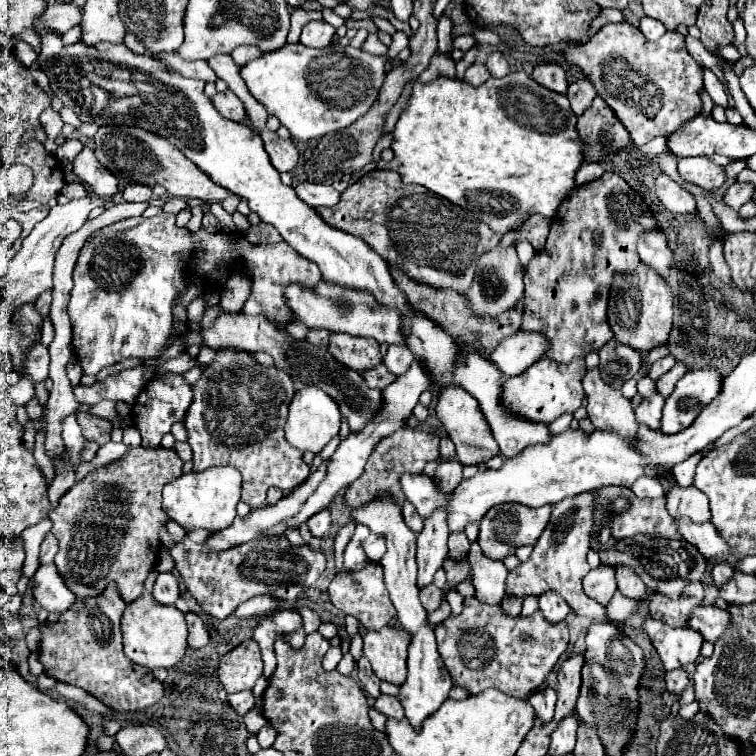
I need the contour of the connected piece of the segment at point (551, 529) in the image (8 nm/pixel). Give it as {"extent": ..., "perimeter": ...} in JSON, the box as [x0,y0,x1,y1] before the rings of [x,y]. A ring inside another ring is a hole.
{"extent":[506,490,610,622],"perimeter":[[[590,490],[574,498],[564,498],[562,502],[554,504],[550,522],[542,532],[542,536],[538,538],[538,542],[534,544],[534,552],[530,560],[524,562],[518,570],[512,570],[508,574],[508,580],[506,580],[508,596],[520,596],[520,598],[528,594],[540,596],[550,588],[550,590],[556,590],[578,616],[590,618],[592,622],[610,622],[606,616],[606,608],[590,600],[582,588],[582,576],[590,572],[586,554],[590,550],[590,538],[594,528],[594,510],[596,510],[594,500],[596,500],[594,490]]]}

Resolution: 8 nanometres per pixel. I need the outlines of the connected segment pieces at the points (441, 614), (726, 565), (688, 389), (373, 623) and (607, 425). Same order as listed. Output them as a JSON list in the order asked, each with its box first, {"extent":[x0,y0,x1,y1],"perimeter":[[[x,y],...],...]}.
[{"extent":[428,590,451,625],"perimeter":[[[442,590],[442,593],[443,599],[439,609],[436,610],[435,612],[428,614],[428,622],[430,622],[430,624],[432,625],[436,625],[439,624],[440,622],[443,622],[446,618],[449,617],[451,613],[450,605],[446,600],[447,590]]]},{"extent":[712,560,734,588],"perimeter":[[[720,560],[714,568],[712,568],[712,578],[716,588],[722,588],[728,580],[732,580],[734,576],[734,566],[728,560]]]},{"extent":[662,366,722,434],"perimeter":[[[706,366],[684,374],[674,392],[666,398],[662,412],[662,432],[678,434],[702,412],[702,406],[710,404],[718,390],[722,390],[720,370]]]},{"extent":[330,562,396,630],"perimeter":[[[370,562],[364,570],[358,570],[358,572],[338,572],[332,582],[330,582],[330,600],[332,604],[342,610],[344,614],[350,614],[354,616],[364,628],[368,630],[378,630],[378,628],[384,628],[390,618],[396,614],[388,594],[386,594],[386,586],[382,582],[382,566],[380,562]]]},{"extent":[584,370,638,442],"perimeter":[[[588,370],[584,380],[584,392],[588,396],[588,418],[596,428],[614,430],[622,434],[626,442],[636,442],[638,436],[638,422],[634,418],[634,410],[630,400],[622,396],[620,390],[602,382],[600,370]]]}]

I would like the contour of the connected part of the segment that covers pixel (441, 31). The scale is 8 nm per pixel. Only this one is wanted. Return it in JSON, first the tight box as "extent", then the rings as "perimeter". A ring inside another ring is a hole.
{"extent":[438,16,452,58],"perimeter":[[[440,16],[440,26],[438,26],[438,52],[446,54],[448,58],[452,52],[452,20],[448,16]]]}

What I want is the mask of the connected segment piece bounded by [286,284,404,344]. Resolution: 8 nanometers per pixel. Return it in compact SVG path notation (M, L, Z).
M290 284L286 288L286 298L288 306L294 310L296 320L308 324L310 328L326 328L330 332L348 332L354 336L364 336L364 338L376 338L378 342L388 342L388 344L404 344L402 340L402 318L396 310L388 310L384 306L374 304L356 304L356 302L342 302L334 296L324 298L318 292L308 292L298 284Z

